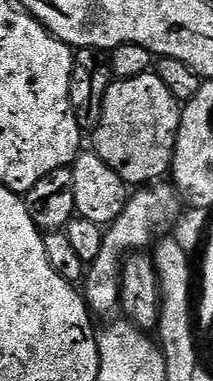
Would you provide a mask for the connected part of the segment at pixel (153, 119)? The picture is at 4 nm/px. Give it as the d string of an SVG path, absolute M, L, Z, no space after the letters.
M154 72L113 80L102 100L102 116L94 131L94 153L106 164L110 164L110 168L114 168L114 172L118 172L118 176L122 176L122 180L133 187L140 188L163 179L160 177L163 174L165 177L172 168L172 153L176 147L181 109L181 103L176 101L170 88L166 88L166 84L162 84L162 80Z

